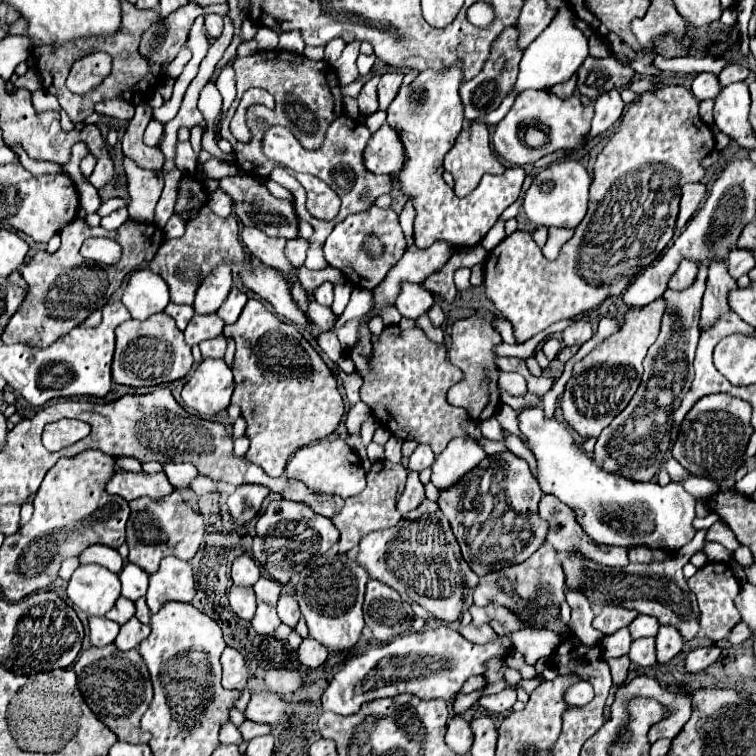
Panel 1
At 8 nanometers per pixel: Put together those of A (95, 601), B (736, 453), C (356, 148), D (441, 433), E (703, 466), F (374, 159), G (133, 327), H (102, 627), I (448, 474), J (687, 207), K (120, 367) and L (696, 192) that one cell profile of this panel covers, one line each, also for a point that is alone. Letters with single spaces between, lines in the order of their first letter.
A
B E
C
D
F
G K
H
I
J L

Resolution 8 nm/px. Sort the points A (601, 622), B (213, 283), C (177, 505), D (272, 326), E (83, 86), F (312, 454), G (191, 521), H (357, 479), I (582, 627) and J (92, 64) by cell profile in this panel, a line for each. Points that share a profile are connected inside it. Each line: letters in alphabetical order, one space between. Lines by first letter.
A
B
C G
D
E J
F H
I

